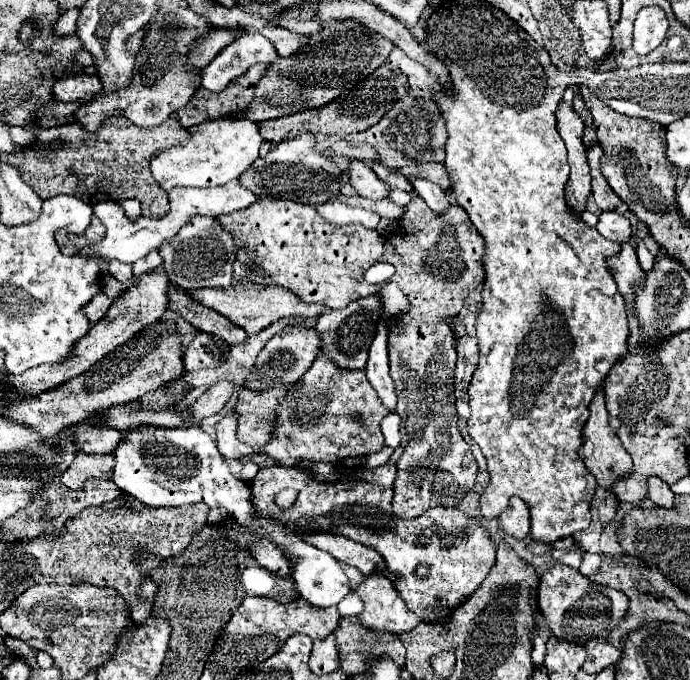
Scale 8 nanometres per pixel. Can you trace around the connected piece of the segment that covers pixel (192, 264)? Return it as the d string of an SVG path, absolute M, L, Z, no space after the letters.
M193 218L187 222L173 242L165 242L159 250L163 258L163 268L169 274L169 282L183 290L197 288L229 288L233 284L233 262L235 262L235 242L233 236L223 230L217 218Z

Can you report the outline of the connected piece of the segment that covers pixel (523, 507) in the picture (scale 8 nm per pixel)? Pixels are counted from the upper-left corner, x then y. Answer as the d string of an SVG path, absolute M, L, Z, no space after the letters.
M513 496L509 500L509 508L499 516L499 528L505 534L513 536L515 540L523 540L529 534L529 526L531 526L531 522L529 522L527 504L521 498Z

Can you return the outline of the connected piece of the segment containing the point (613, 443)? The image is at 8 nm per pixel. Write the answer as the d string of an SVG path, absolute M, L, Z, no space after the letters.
M599 390L589 406L591 410L591 416L585 424L585 436L583 436L583 446L579 450L581 454L581 460L585 462L587 470L595 476L597 484L603 488L603 490L613 490L613 484L621 478L627 478L629 472L633 472L633 462L631 462L631 456L625 452L621 440L617 438L617 434L613 434L611 426L609 426L609 414L607 414L607 408L605 408L605 396L603 392Z

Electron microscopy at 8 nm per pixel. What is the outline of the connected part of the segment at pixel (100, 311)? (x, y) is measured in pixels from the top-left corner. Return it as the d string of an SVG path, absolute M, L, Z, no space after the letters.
M101 292L101 294L97 294L97 296L83 308L83 312L89 316L91 324L97 324L97 322L107 314L111 302L113 302L113 298L109 298L107 294Z

